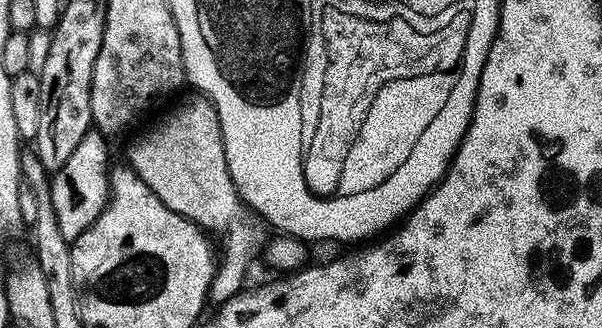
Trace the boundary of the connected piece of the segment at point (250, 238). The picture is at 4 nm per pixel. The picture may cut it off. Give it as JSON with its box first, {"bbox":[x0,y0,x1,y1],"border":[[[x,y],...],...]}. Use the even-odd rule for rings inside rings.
{"bbox":[127,94,266,306],"border":[[[192,94],[189,100],[184,100],[177,108],[170,109],[149,132],[142,133],[129,146],[127,163],[138,174],[138,178],[142,178],[144,187],[158,194],[158,198],[162,198],[162,202],[170,210],[182,214],[187,220],[192,220],[209,233],[217,232],[224,239],[224,260],[222,256],[222,263],[212,278],[208,304],[219,306],[235,301],[241,295],[240,287],[244,284],[244,275],[247,274],[252,259],[259,252],[261,255],[265,251],[266,235],[264,236],[263,230],[255,224],[257,221],[246,211],[246,205],[230,178],[220,119],[212,101],[203,94]]]}

